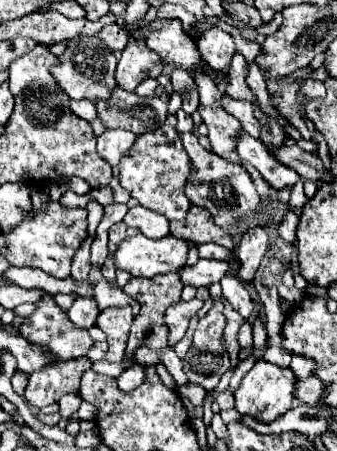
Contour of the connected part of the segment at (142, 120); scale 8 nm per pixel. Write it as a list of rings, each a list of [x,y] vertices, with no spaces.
[[[114,87],[110,99],[96,99],[98,119],[106,129],[126,129],[134,135],[142,135],[146,131],[154,131],[154,127],[164,123],[168,95],[158,97],[138,97],[128,93],[118,93],[120,87]]]

